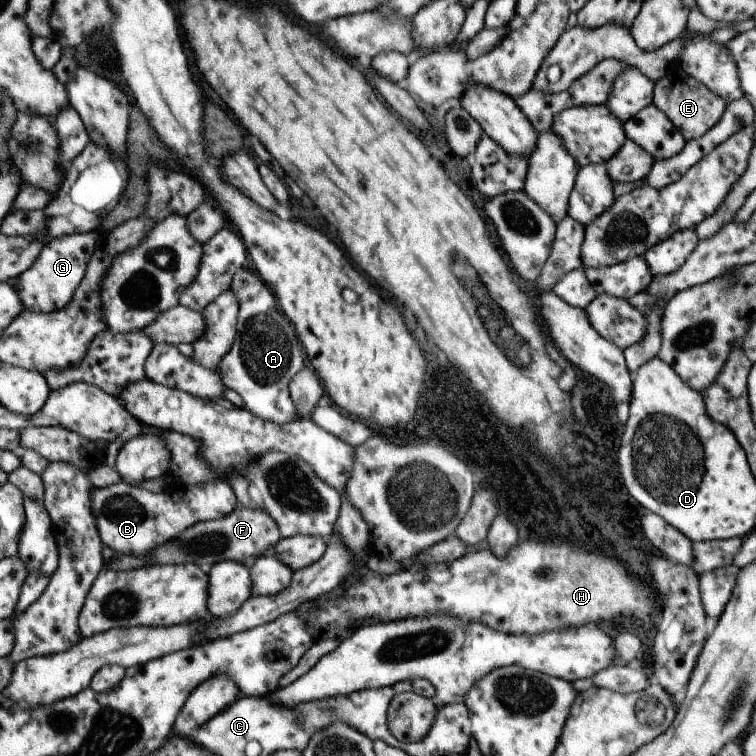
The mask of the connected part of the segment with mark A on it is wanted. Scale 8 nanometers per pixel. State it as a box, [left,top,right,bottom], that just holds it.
[216,267,303,424]

